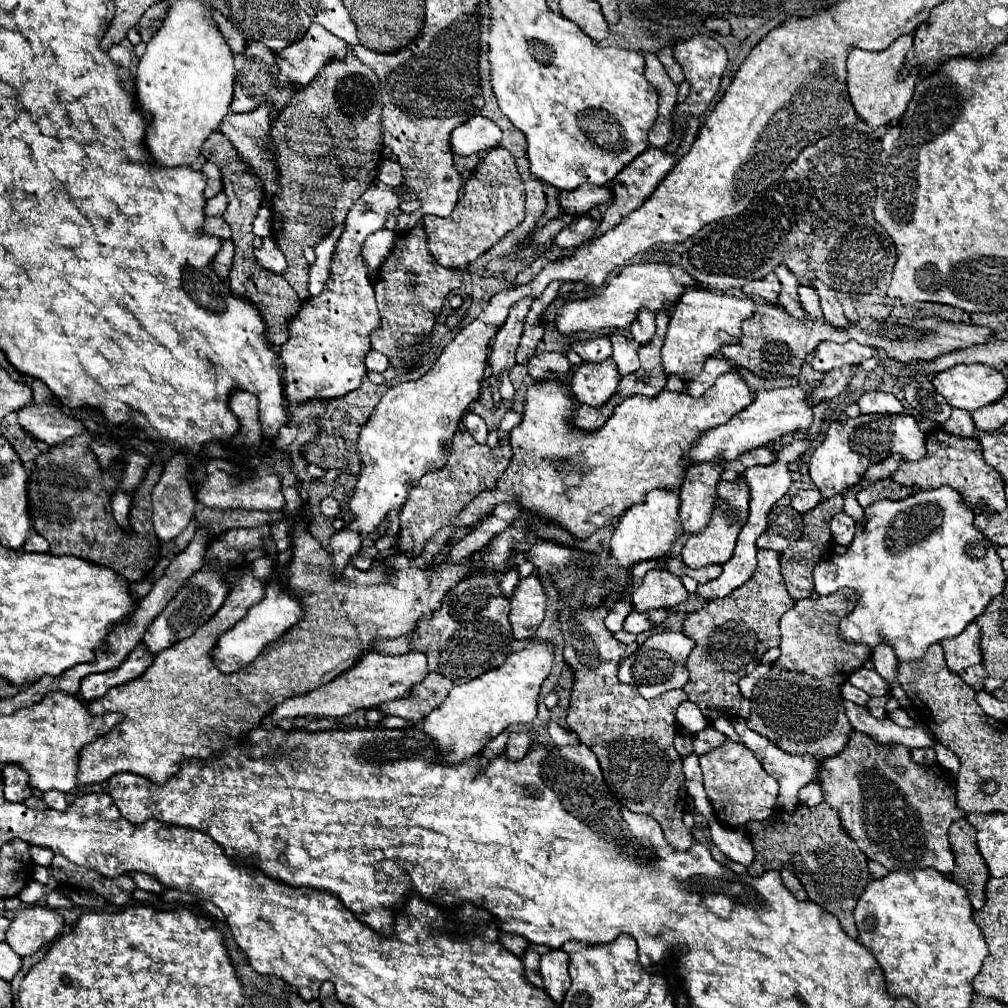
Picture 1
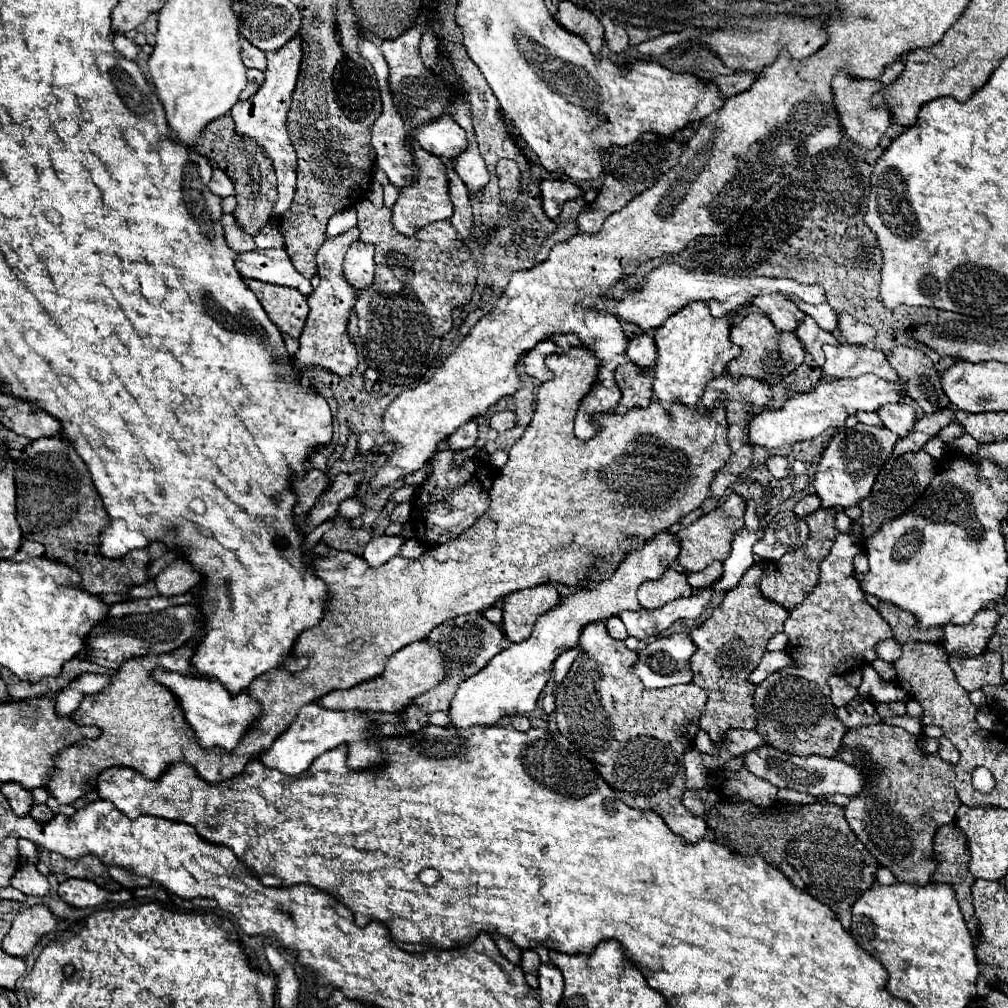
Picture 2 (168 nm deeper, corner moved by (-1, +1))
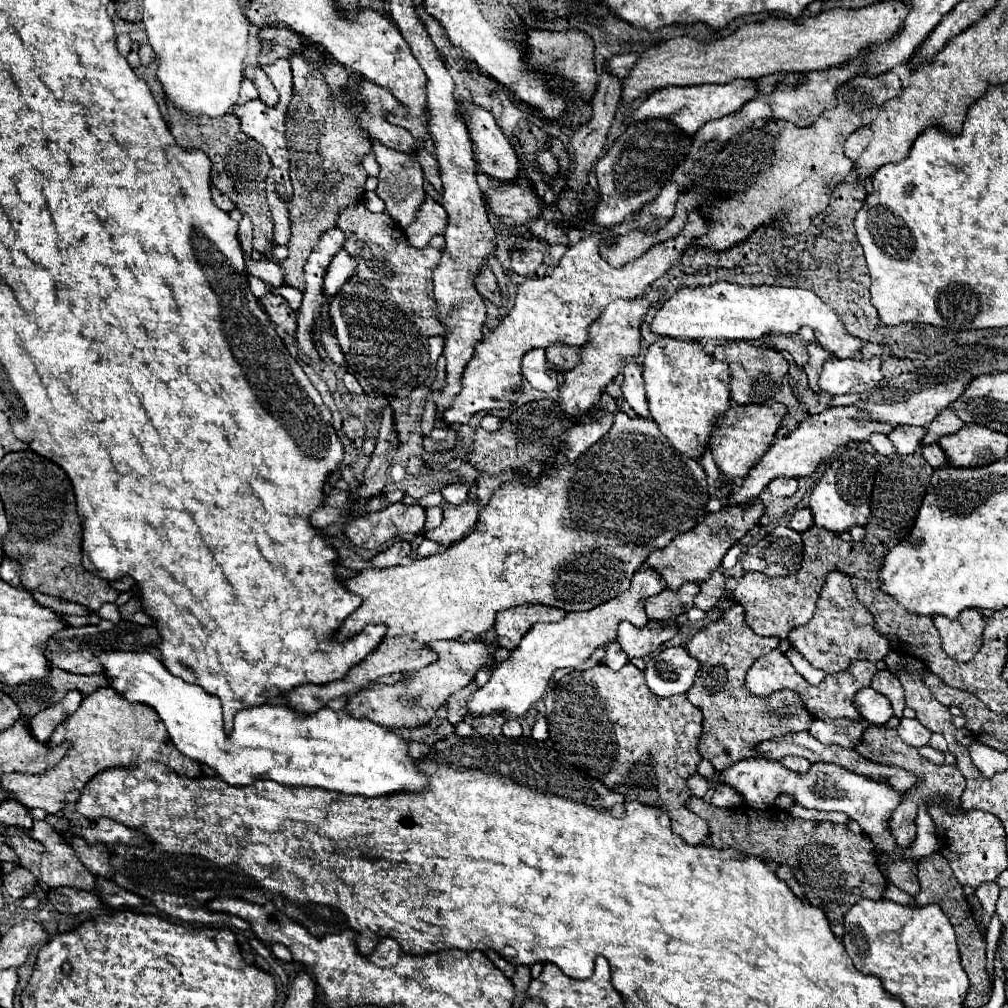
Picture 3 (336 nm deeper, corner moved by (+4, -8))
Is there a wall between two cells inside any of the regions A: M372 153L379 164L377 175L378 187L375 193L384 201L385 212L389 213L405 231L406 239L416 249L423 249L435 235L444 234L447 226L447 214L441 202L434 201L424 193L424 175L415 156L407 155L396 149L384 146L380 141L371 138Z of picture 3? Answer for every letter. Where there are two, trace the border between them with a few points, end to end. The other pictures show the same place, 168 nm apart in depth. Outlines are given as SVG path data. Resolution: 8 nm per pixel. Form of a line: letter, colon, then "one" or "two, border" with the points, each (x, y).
A: two, border (425, 195), (417, 207), (413, 219), (403, 228)

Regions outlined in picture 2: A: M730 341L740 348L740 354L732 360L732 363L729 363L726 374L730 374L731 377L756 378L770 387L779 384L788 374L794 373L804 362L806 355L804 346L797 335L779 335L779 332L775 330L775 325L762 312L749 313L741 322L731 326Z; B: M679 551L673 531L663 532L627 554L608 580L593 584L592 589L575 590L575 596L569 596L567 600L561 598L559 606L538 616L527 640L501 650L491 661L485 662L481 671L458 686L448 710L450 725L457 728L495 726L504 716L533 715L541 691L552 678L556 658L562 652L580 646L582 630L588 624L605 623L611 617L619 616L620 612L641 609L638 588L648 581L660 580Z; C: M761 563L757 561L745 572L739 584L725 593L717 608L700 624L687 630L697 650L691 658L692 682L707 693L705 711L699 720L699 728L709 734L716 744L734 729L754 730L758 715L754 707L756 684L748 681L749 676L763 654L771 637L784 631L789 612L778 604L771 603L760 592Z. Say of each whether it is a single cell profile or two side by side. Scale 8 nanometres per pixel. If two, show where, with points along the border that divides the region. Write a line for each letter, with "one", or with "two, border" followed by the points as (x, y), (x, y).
A: one
B: one
C: one

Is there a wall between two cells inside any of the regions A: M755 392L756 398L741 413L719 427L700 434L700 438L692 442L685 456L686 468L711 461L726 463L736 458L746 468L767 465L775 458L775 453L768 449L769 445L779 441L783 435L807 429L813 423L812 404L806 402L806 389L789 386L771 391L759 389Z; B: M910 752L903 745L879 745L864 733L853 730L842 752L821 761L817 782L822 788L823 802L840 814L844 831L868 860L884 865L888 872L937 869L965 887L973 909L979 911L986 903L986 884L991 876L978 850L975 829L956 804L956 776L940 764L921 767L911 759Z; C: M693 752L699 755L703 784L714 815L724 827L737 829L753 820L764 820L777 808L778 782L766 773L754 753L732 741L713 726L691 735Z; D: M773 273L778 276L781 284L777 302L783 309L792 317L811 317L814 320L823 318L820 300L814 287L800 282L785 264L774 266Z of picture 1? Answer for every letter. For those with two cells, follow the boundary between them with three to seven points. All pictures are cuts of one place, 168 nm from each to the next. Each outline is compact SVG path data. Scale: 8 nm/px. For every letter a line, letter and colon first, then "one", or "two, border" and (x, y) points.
A: two, border (767, 446), (750, 448), (736, 457)
B: two, border (964, 818), (955, 819), (947, 829), (949, 847), (953, 852), (954, 858), (951, 875)
C: two, border (726, 737), (718, 746), (703, 752), (699, 756)
D: two, border (802, 283), (798, 288), (798, 299), (801, 307), (809, 316)

